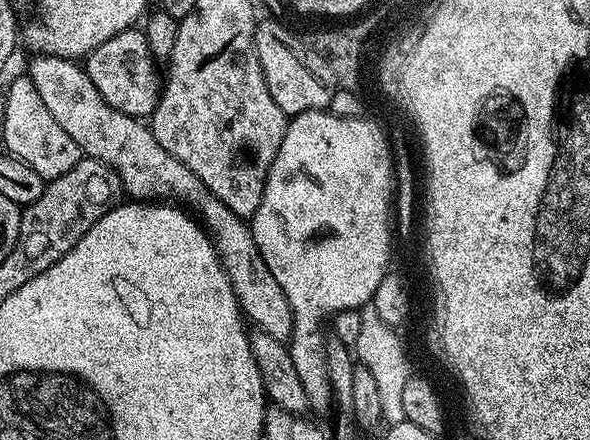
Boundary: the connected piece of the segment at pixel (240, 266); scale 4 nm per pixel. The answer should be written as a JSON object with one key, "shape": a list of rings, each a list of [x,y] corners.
{"shape":[[[35,55],[29,76],[33,87],[37,87],[37,95],[41,95],[41,103],[45,103],[49,115],[53,115],[58,125],[73,138],[73,143],[77,143],[80,154],[114,169],[123,184],[123,193],[131,196],[128,198],[178,199],[180,202],[188,201],[183,203],[193,205],[199,211],[198,216],[213,236],[215,249],[219,252],[244,318],[252,326],[255,324],[254,328],[258,332],[273,335],[273,339],[284,343],[290,342],[295,326],[291,303],[285,299],[281,283],[273,279],[273,271],[269,271],[265,259],[261,259],[261,251],[257,251],[250,224],[229,211],[221,199],[213,196],[205,183],[201,183],[201,179],[197,179],[189,167],[185,167],[185,163],[169,155],[169,151],[157,143],[150,128],[140,118],[130,117],[109,107],[109,103],[101,99],[101,91],[93,87],[93,79],[89,79],[86,68],[78,60]]]}

